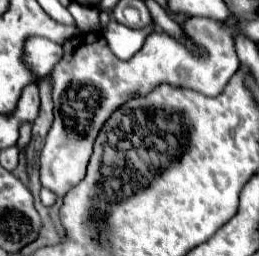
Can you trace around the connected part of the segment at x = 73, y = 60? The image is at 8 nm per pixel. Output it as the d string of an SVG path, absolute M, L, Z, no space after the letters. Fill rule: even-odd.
M193 16L185 22L189 38L203 38L207 54L193 56L181 42L165 32L151 32L143 48L131 60L119 60L107 46L107 40L97 33L79 34L63 44L63 58L55 65L53 86L53 126L47 134L40 154L40 181L55 196L63 198L85 177L85 168L93 152L93 142L107 118L125 102L147 96L159 84L189 88L205 96L217 96L239 70L239 58L233 48L233 32L219 20ZM65 84L65 86L61 86ZM65 88L65 90L63 90Z

